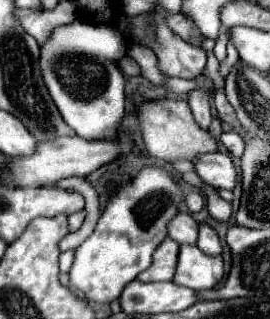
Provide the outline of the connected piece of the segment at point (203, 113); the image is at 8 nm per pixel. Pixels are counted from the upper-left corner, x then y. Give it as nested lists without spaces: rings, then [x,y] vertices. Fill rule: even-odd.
[[[195,87],[191,93],[189,93],[189,107],[195,115],[195,121],[201,125],[201,127],[209,127],[211,123],[211,113],[209,113],[209,89],[207,87]]]

